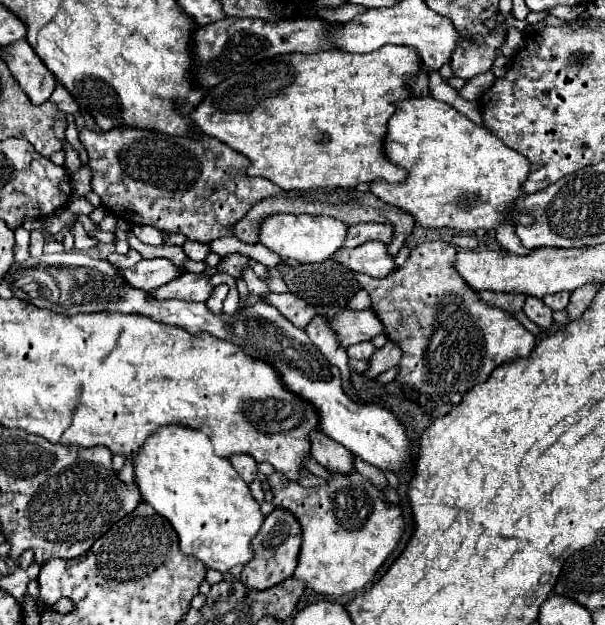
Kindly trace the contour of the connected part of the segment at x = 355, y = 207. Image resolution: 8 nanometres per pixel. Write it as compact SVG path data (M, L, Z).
M317 188L317 190L303 190L303 192L289 192L281 196L271 196L255 204L243 220L239 220L233 230L235 236L247 244L257 244L257 226L259 222L275 212L289 212L289 214L313 214L313 216L331 216L345 224L357 224L357 222L379 222L379 224L393 224L393 240L389 244L389 254L395 256L399 252L403 240L413 232L413 216L401 212L401 208L393 208L391 204L383 204L383 200L377 200L373 192L357 192L357 190L343 190L343 188Z

